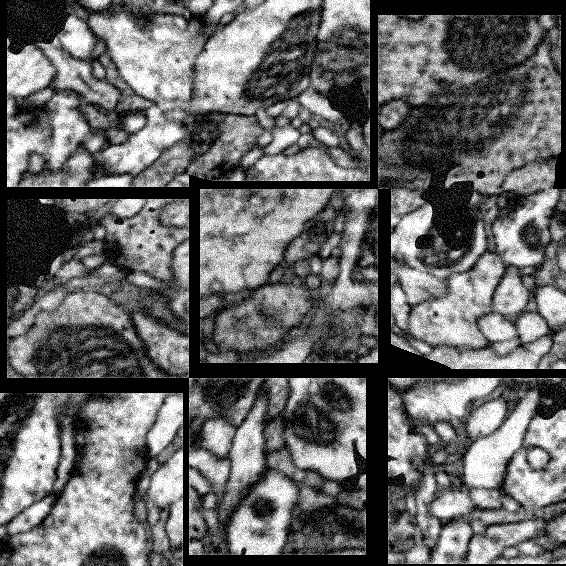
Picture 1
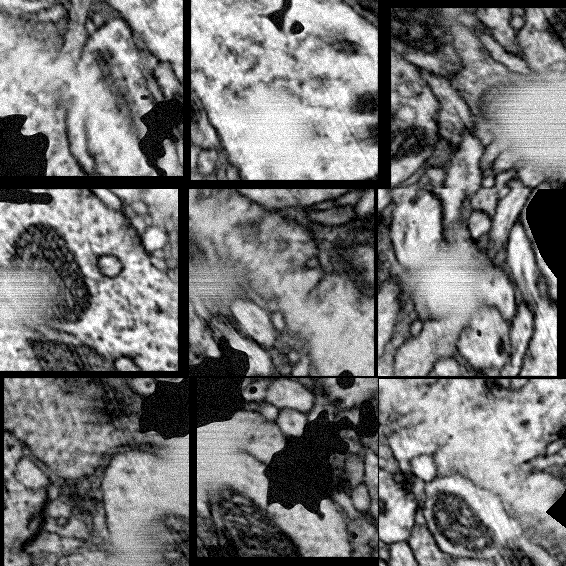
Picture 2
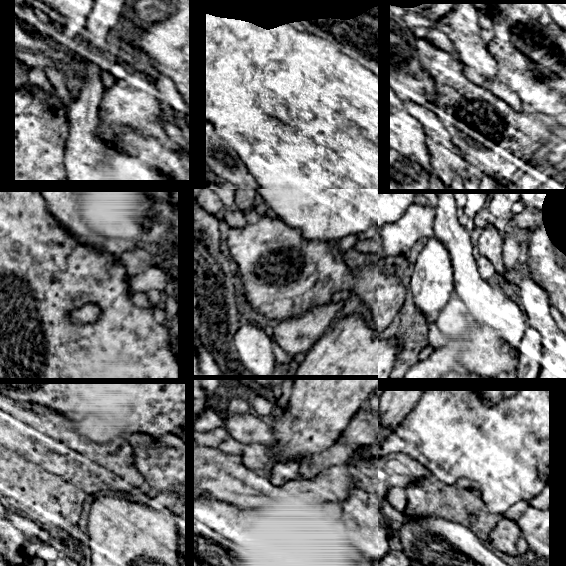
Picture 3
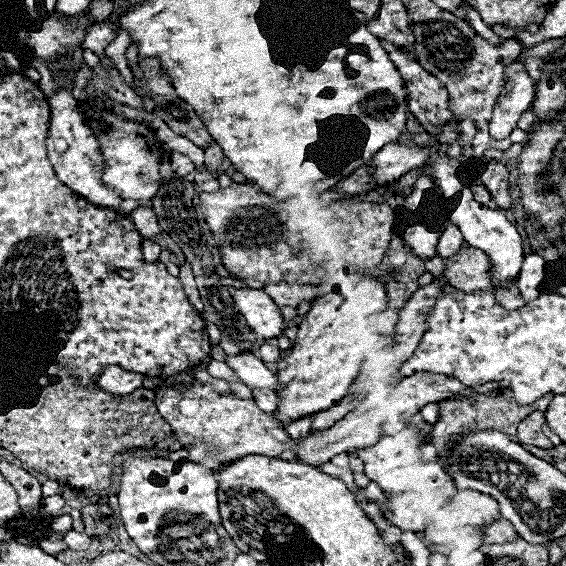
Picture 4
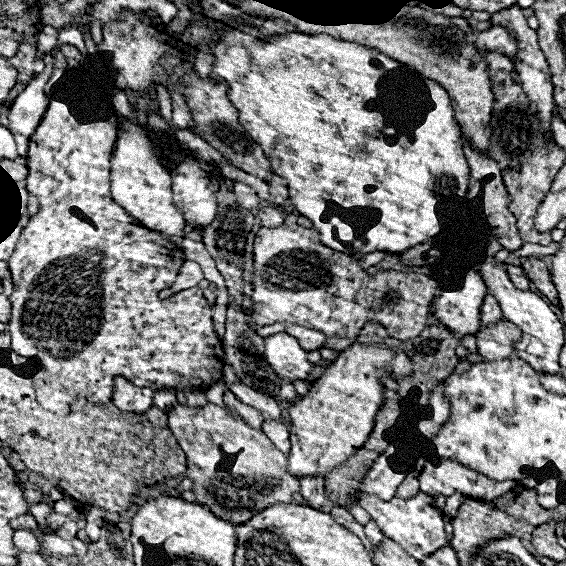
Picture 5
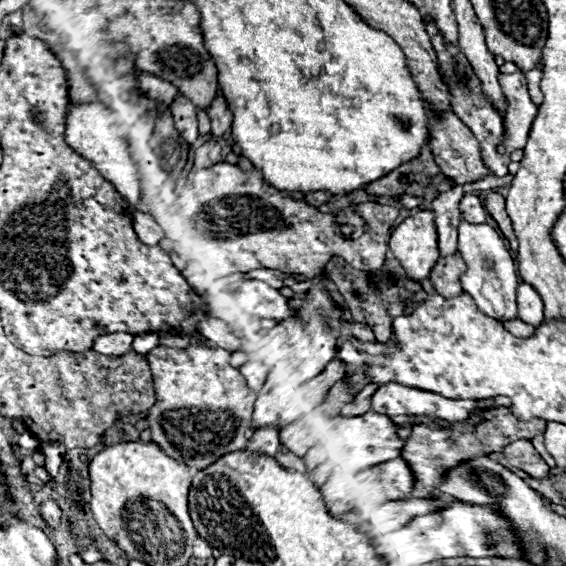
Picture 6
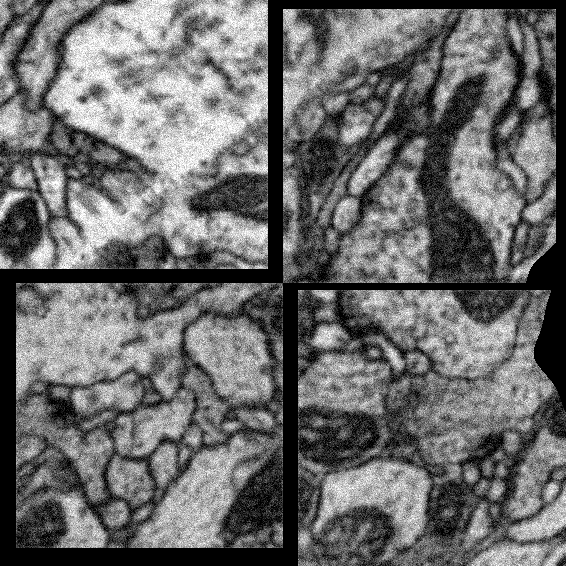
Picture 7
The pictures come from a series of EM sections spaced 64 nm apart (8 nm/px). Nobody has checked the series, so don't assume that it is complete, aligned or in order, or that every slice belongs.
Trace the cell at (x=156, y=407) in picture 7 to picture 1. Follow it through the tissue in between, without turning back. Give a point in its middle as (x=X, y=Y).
(x=520, y=233)

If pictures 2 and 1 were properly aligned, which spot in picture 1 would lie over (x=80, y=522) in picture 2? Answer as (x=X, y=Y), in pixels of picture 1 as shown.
(x=72, y=263)

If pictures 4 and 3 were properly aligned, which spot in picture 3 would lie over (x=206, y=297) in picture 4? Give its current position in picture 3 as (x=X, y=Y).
(x=210, y=340)

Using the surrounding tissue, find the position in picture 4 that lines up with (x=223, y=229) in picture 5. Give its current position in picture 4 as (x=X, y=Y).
(x=165, y=198)

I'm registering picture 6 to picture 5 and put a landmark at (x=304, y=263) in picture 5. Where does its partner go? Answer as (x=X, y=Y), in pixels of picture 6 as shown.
(x=245, y=206)

